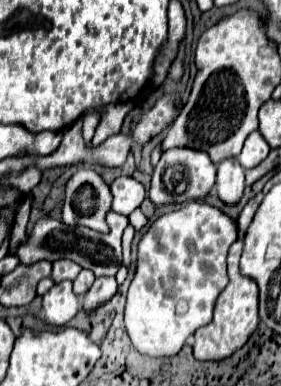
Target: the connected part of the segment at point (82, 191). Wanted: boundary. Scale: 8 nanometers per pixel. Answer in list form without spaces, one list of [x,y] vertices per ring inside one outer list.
[[[80,168],[66,182],[62,220],[66,224],[78,224],[108,232],[108,224],[104,218],[110,210],[110,202],[112,192],[104,178],[92,168]]]

